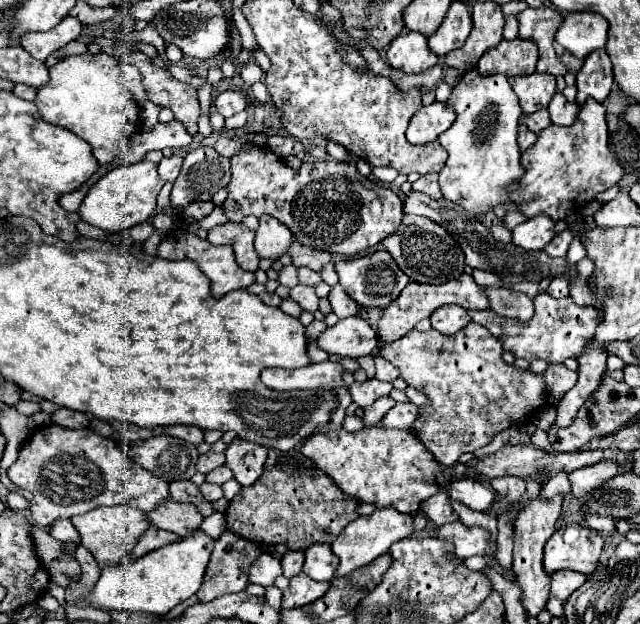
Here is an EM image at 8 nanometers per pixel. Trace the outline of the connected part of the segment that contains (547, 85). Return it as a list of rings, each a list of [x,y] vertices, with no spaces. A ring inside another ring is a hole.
[[[544,73],[518,75],[512,79],[512,89],[520,99],[520,107],[524,115],[534,113],[536,109],[544,109],[552,95],[556,93],[556,79]]]

